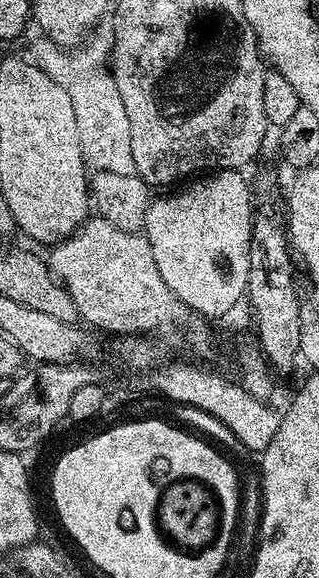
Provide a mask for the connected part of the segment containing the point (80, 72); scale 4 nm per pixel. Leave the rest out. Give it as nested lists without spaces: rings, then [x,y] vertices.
[[[95,32],[85,44],[72,50],[60,48],[50,40],[42,41],[35,46],[33,61],[57,84],[61,84],[65,92],[69,92],[69,100],[73,100],[73,116],[77,116],[84,163],[92,171],[135,173],[133,144],[129,144],[129,116],[125,116],[125,104],[121,104],[121,92],[117,92],[109,65],[112,39]]]

